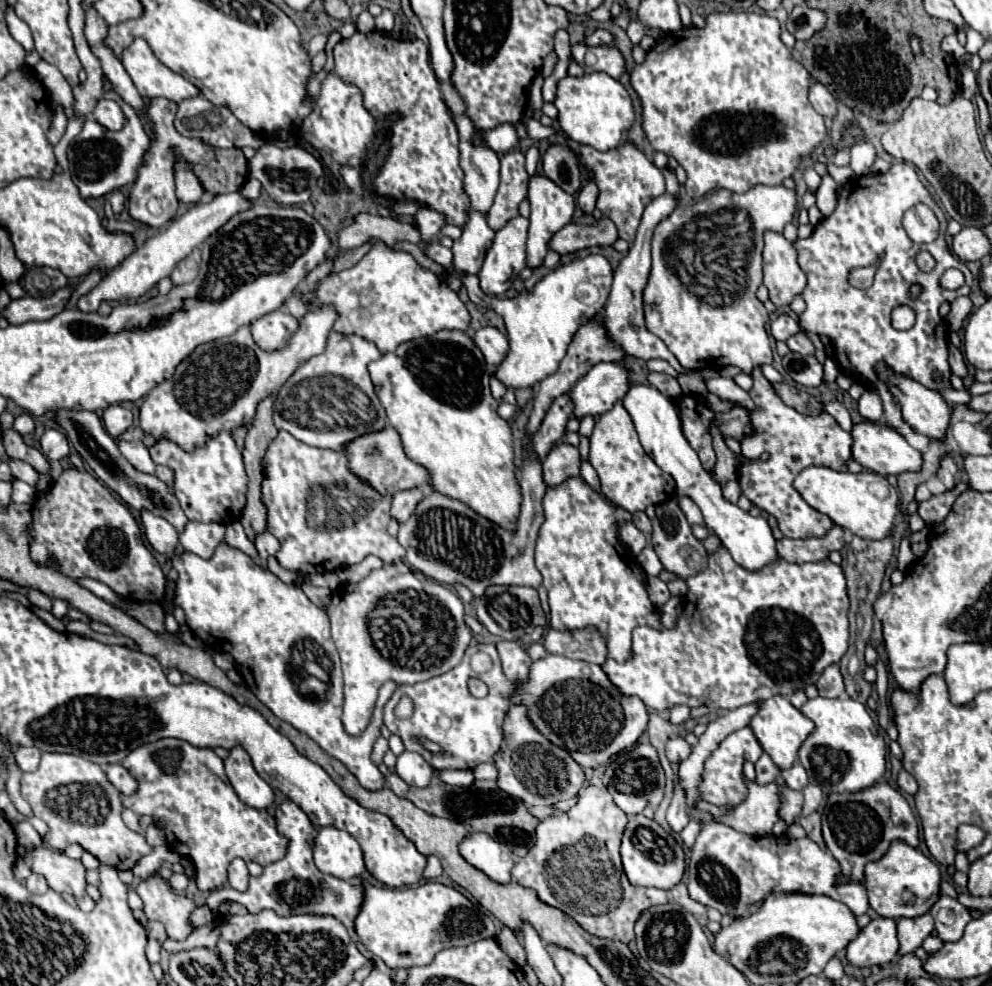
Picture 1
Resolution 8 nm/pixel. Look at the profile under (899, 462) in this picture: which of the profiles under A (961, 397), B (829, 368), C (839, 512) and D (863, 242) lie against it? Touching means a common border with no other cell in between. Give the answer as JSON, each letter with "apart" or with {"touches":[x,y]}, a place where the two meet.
{"A":"apart","B":"apart","C":{"touches":[876,473]},"D":{"touches":[888,425]}}

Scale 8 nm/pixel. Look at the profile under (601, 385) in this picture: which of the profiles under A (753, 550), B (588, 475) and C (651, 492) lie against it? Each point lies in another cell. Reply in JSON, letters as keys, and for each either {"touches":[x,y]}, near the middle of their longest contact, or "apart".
{"A":{"touches":[627,392]},"B":"apart","C":{"touches":[609,409]}}

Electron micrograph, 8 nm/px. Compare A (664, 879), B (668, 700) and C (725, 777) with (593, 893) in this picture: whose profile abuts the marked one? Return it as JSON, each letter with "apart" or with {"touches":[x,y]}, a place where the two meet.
{"A":{"touches":[623,867]},"B":"apart","C":"apart"}

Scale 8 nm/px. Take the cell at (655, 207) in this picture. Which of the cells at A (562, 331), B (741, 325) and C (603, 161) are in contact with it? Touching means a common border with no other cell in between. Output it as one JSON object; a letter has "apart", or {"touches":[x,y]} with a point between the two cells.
{"A":{"touches":[609,292]},"B":{"touches":[644,288]},"C":{"touches":[642,214]}}

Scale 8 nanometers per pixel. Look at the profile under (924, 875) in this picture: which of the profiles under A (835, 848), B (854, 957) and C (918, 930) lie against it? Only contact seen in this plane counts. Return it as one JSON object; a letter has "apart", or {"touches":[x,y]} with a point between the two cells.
{"A":{"touches":[885,853]},"B":{"touches":[888,917]},"C":{"touches":[913,917]}}

